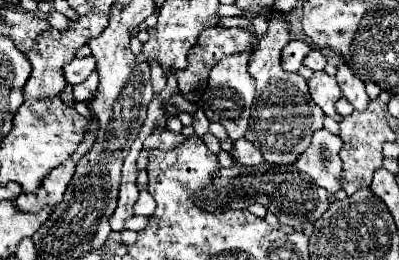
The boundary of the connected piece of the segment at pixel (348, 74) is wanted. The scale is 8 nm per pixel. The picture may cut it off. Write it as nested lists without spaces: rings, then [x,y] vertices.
[[[339,64],[335,78],[337,78],[337,84],[339,84],[341,92],[343,92],[343,98],[345,98],[357,112],[365,110],[365,106],[369,104],[369,96],[365,94],[365,84],[363,84],[357,76],[353,76],[353,72],[349,70],[347,64]]]

